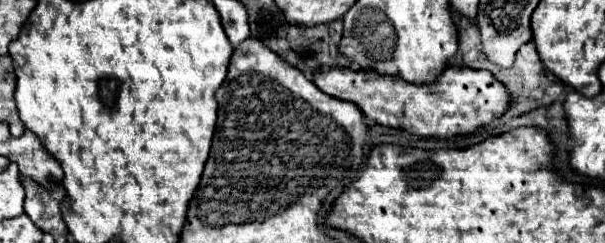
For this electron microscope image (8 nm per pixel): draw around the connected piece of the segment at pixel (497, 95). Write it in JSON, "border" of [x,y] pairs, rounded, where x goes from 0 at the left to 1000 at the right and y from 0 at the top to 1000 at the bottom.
{"border":[[[740,267],[721,333],[701,350],[674,342],[664,317],[625,309],[618,292],[582,292],[575,276],[526,292],[526,309],[519,309],[519,350],[545,399],[592,432],[592,449],[612,498],[638,523],[671,531],[691,564],[740,572],[780,547],[787,523],[826,481],[843,432],[836,358],[820,333],[813,300],[757,267]]]}

